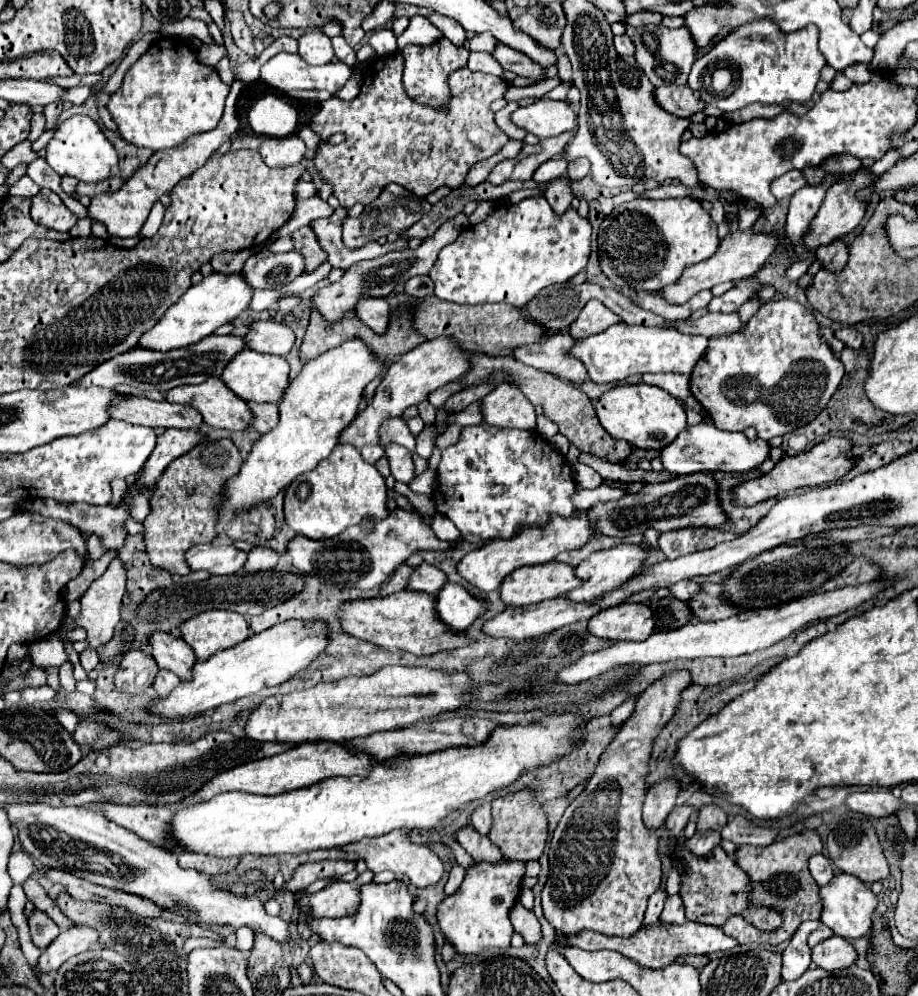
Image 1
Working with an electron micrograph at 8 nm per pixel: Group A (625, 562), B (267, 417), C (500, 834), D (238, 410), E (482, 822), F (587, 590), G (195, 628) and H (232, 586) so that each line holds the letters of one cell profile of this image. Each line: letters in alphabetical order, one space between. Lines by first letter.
A F
B
C
D
E
G
H

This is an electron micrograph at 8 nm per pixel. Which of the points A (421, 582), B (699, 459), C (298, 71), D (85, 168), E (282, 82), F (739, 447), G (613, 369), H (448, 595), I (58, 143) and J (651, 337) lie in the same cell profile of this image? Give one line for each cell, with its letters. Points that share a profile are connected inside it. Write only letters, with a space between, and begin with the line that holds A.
A
B F
C E
D I
G J
H

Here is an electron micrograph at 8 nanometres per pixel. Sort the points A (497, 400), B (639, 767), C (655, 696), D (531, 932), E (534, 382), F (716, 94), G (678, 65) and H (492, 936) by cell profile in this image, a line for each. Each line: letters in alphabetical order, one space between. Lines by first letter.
A
B C
D
E
F
G
H

